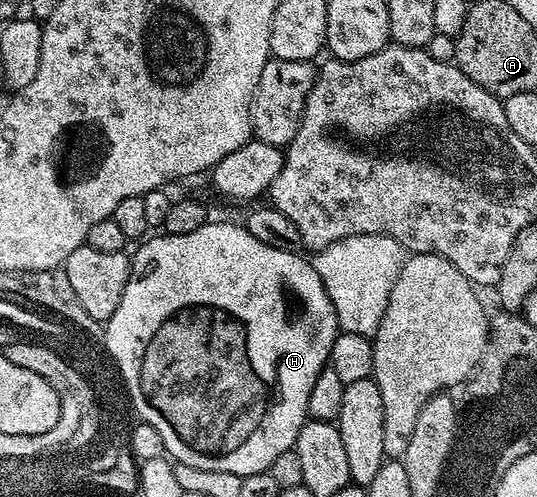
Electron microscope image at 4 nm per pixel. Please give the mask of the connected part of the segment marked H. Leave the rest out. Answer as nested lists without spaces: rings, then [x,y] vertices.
[[[209,221],[202,225],[202,229],[194,229],[194,233],[156,233],[145,238],[137,247],[140,248],[136,255],[131,256],[132,272],[126,281],[122,301],[118,301],[118,309],[114,309],[108,318],[103,334],[104,345],[108,347],[123,379],[131,410],[140,414],[137,415],[139,422],[154,425],[154,429],[162,436],[165,452],[177,463],[194,465],[194,469],[238,473],[241,477],[267,471],[280,454],[295,448],[298,433],[309,422],[310,389],[314,389],[318,373],[329,366],[330,349],[336,340],[338,328],[334,305],[326,293],[326,285],[322,285],[322,277],[318,277],[307,258],[303,259],[303,254],[274,249],[274,245],[258,241],[258,237],[254,237],[247,226],[240,224],[239,227],[236,223]]]

